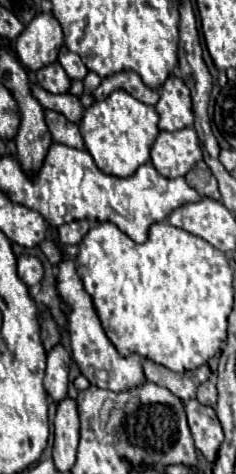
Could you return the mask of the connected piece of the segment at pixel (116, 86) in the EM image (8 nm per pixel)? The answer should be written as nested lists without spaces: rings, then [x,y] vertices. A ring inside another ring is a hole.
[[[125,70],[125,72],[103,78],[99,88],[93,92],[93,98],[95,100],[105,100],[115,90],[125,90],[131,96],[135,96],[139,102],[145,102],[145,104],[155,104],[159,100],[159,92],[145,86],[143,80],[139,78],[139,74],[135,74],[131,70]]]

